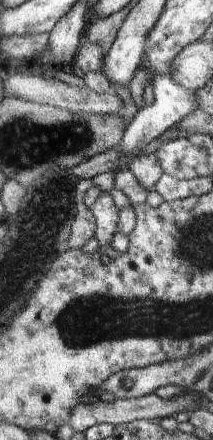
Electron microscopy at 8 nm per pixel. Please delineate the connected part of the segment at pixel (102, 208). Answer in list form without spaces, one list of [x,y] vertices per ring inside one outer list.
[[[101,191],[90,211],[96,224],[94,236],[101,249],[108,251],[113,237],[116,235],[116,224],[120,210],[115,206],[111,193]]]

